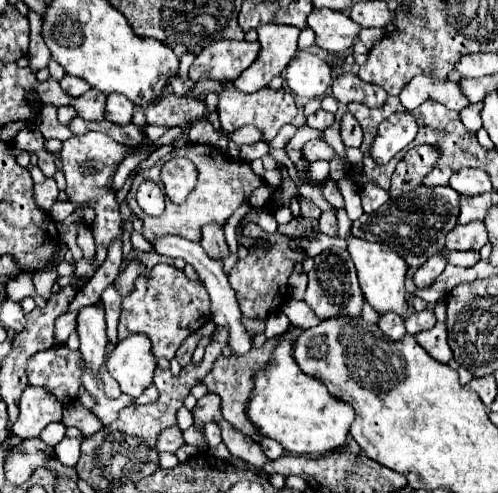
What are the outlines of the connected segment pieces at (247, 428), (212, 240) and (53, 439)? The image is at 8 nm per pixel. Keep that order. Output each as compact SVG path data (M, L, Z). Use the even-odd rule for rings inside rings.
M268 339L262 347L258 349L252 349L248 351L248 355L244 355L244 359L232 359L232 357L218 357L212 371L202 379L202 383L208 387L208 393L216 393L222 401L220 405L220 411L222 411L222 417L240 433L252 437L252 439L260 439L260 431L256 431L256 427L252 427L252 421L248 419L248 415L244 413L244 407L248 405L248 395L252 393L252 379L256 375L256 371L260 367L266 367L270 355L272 355L272 347L276 345L278 339Z
M204 225L202 227L202 241L200 245L204 247L204 251L212 257L212 259L224 259L224 267L226 271L232 269L232 265L238 261L236 255L230 255L228 253L228 245L226 245L226 239L224 239L224 233L222 233L222 227L220 225Z
M62 422L50 423L41 432L40 438L49 446L54 447L65 437L66 429L67 427Z

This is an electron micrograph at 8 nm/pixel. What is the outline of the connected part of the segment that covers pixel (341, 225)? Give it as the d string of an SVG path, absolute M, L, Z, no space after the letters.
M344 209L338 211L338 235L340 237L348 237L348 253L356 265L356 273L358 273L358 283L360 289L366 297L366 301L378 311L396 311L400 315L406 313L408 303L406 303L406 289L404 289L404 279L406 279L406 271L408 265L404 263L404 259L400 259L400 255L396 255L396 251L392 251L390 247L382 245L382 243L370 243L366 239L358 239L358 237L350 237L350 219L346 215Z

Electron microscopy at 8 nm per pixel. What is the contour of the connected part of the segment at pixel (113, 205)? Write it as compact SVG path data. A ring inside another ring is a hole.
M86 133L86 135L74 135L62 143L62 151L58 153L62 159L62 173L66 177L66 195L72 203L88 203L96 211L96 221L92 223L92 233L96 239L96 245L110 245L114 239L122 235L120 231L120 211L114 193L110 191L112 177L124 161L126 155L130 155L128 147L120 147L114 139L110 139L104 133Z

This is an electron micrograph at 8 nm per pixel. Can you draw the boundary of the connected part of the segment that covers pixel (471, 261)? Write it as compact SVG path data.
M444 251L444 253L446 253L448 263L452 263L456 267L472 267L480 261L480 253L476 253L476 251L454 251L452 255L448 255L448 251Z

